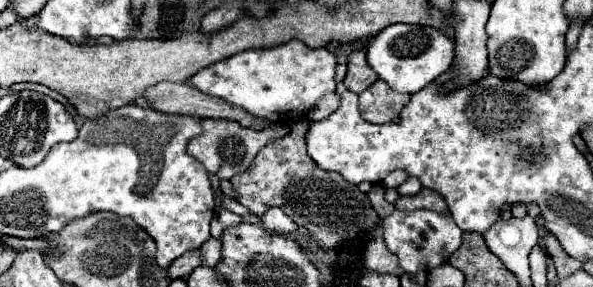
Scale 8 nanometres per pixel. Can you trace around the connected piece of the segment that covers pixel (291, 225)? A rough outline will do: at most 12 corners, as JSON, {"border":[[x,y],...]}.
{"border":[[268,209],[262,227],[278,235],[294,233],[298,225],[282,213]]}

